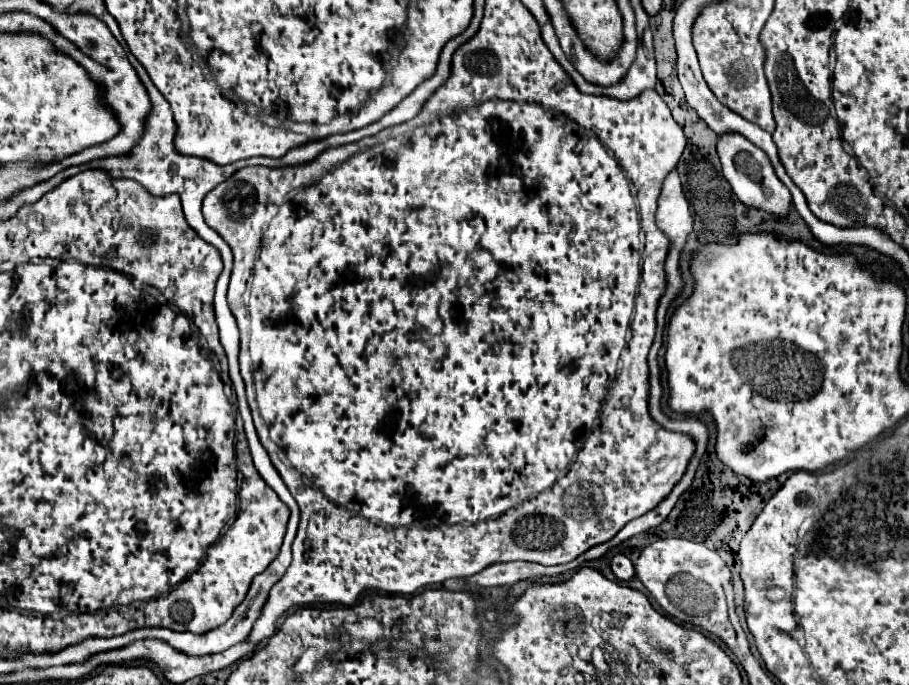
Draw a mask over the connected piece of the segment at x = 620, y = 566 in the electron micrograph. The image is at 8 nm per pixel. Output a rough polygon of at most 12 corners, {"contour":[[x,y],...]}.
{"contour":[[625,555],[611,559],[611,571],[619,581],[635,575],[633,563]]}

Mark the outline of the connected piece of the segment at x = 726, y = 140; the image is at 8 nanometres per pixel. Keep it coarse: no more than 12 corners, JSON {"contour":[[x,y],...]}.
{"contour":[[737,133],[719,137],[723,177],[745,207],[783,219],[789,189]]}

